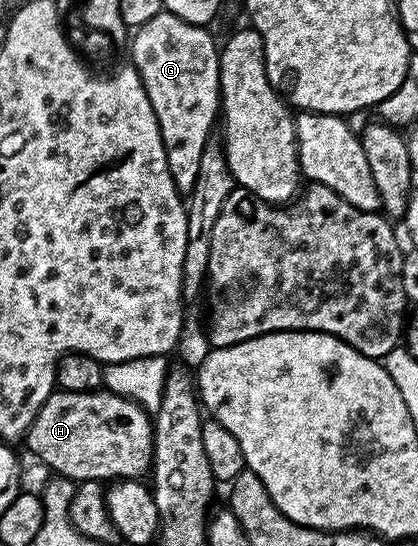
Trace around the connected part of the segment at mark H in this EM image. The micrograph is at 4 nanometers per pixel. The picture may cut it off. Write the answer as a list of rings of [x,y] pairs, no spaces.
[[[101,390],[98,392],[61,392],[53,391],[52,396],[38,410],[38,414],[34,418],[34,422],[28,427],[28,435],[26,437],[26,445],[45,464],[48,468],[53,468],[57,477],[73,482],[81,480],[103,480],[105,482],[115,482],[118,480],[134,480],[144,475],[151,469],[152,457],[154,455],[154,420],[151,415],[144,409],[141,404],[135,404],[133,400],[126,400],[122,396],[115,396],[114,393]]]

